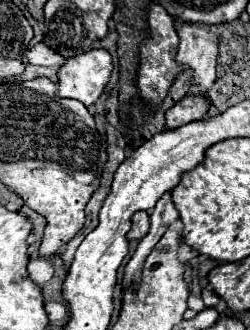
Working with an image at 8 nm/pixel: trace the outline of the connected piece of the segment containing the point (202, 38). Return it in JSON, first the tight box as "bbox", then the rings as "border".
{"bbox":[175,24,219,94],"border":[[[181,24],[177,26],[177,32],[181,42],[175,60],[193,72],[189,88],[199,88],[199,94],[205,94],[215,82],[219,40],[197,24]]]}

